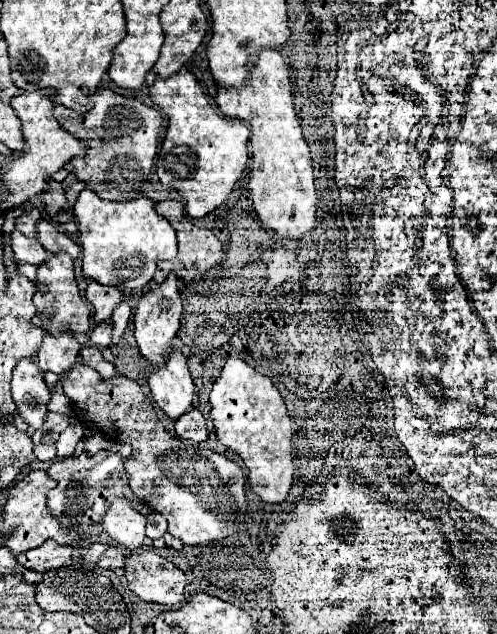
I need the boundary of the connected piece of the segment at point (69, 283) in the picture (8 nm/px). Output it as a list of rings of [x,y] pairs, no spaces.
[[[67,253],[51,255],[43,265],[37,267],[35,287],[37,287],[35,297],[33,297],[35,307],[37,307],[35,325],[41,325],[41,329],[53,335],[59,335],[63,331],[87,335],[93,329],[93,313],[89,305],[85,303],[85,299],[79,295],[79,287],[73,275],[73,259],[67,257]]]

